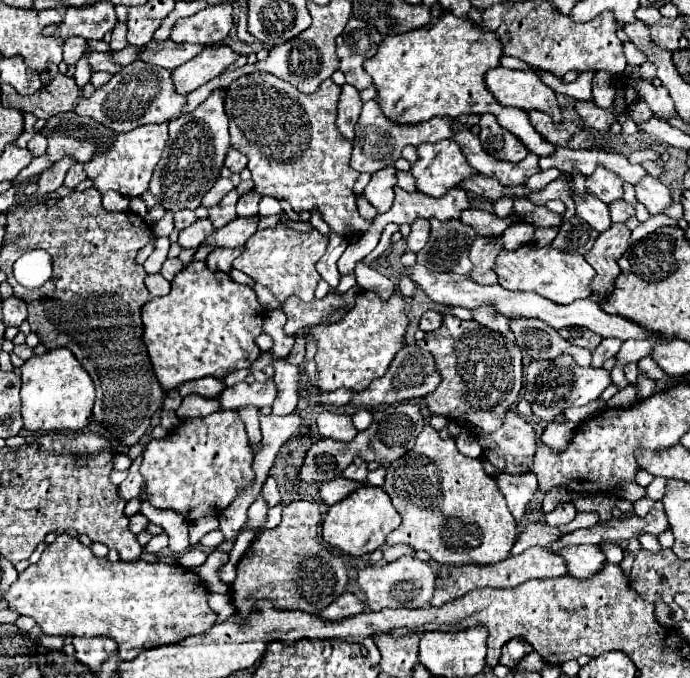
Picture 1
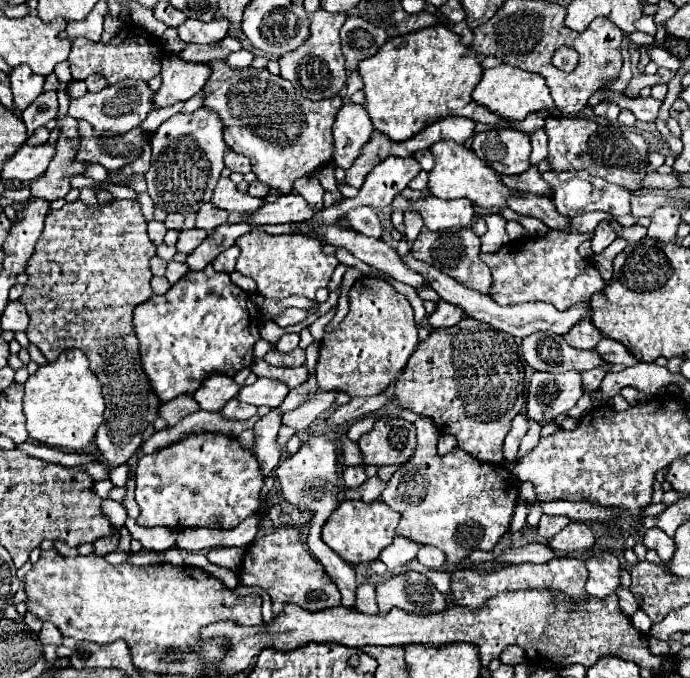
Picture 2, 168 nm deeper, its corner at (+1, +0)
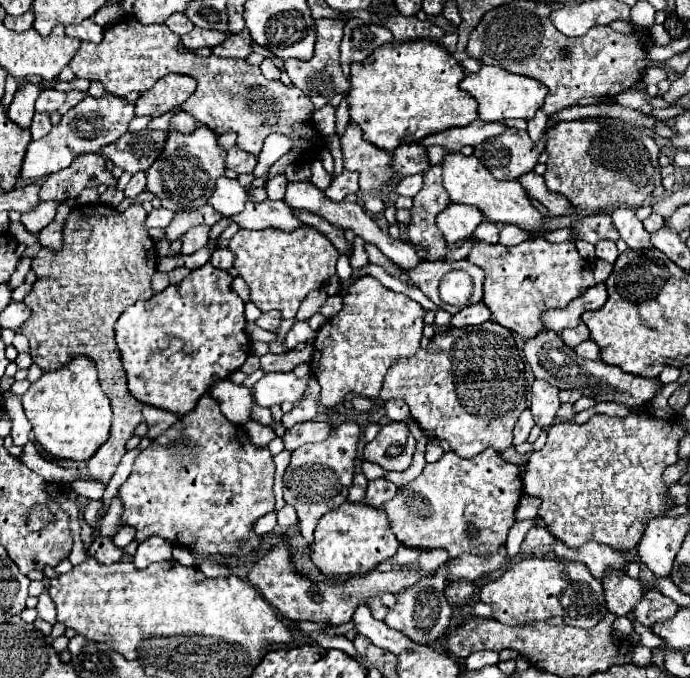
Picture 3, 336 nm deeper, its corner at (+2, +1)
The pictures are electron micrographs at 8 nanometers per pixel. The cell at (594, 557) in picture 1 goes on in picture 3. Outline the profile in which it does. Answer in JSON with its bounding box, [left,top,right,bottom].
[602,569,644,617]

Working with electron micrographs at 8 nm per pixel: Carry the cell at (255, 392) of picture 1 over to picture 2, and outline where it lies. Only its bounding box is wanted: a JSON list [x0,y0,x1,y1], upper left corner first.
[237,378,289,408]

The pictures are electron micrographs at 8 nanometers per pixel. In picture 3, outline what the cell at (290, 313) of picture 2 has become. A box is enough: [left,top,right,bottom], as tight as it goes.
[256,311,280,331]

